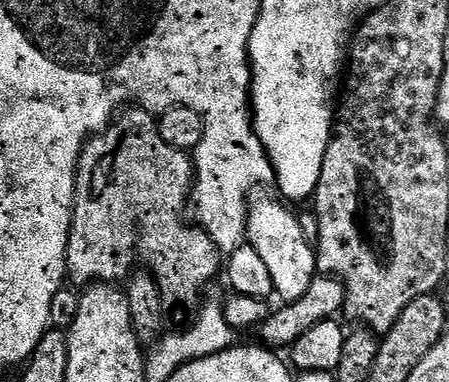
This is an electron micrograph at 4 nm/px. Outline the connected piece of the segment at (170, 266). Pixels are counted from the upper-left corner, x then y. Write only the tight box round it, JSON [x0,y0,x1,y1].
[66,106,224,320]

